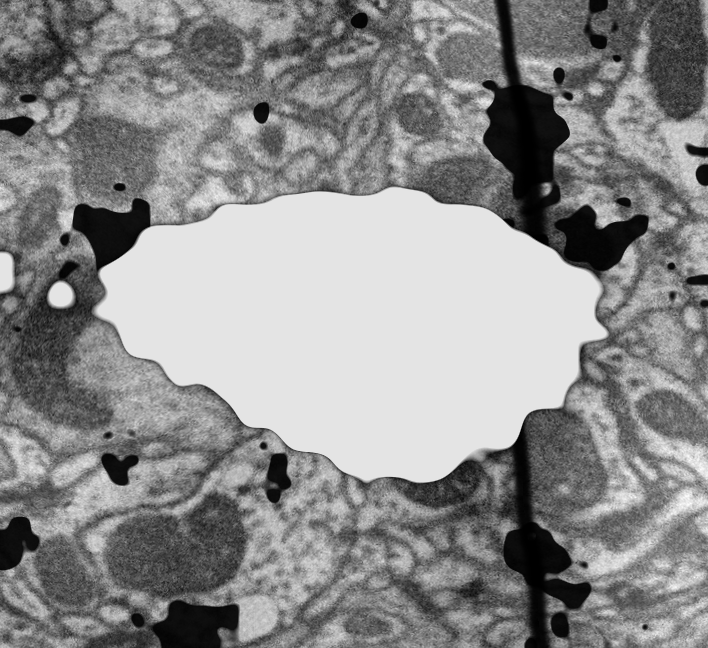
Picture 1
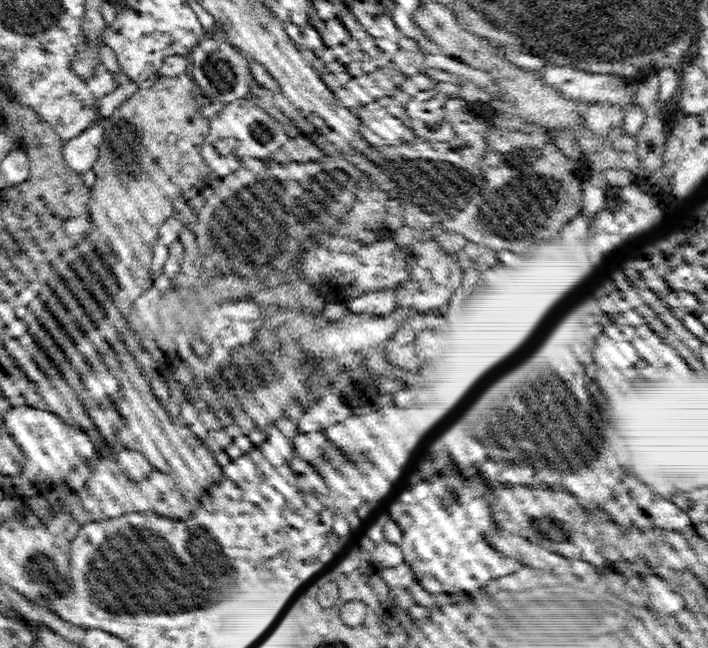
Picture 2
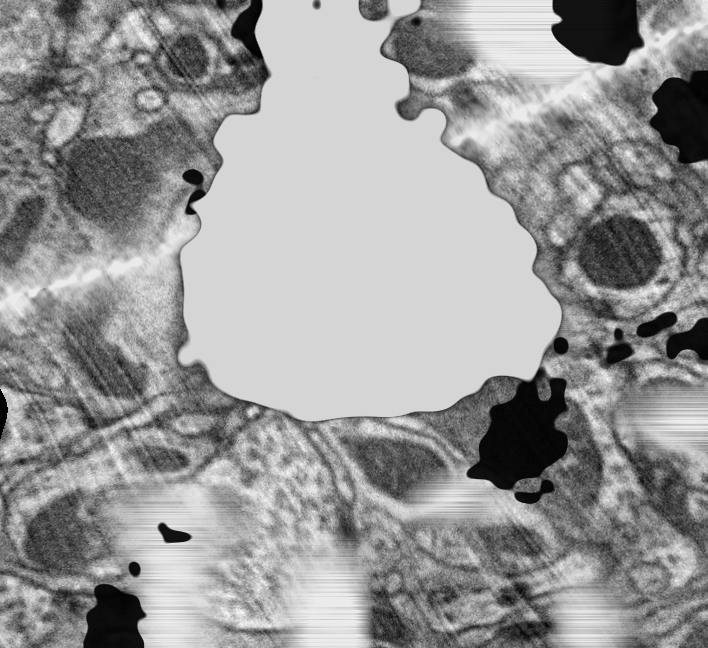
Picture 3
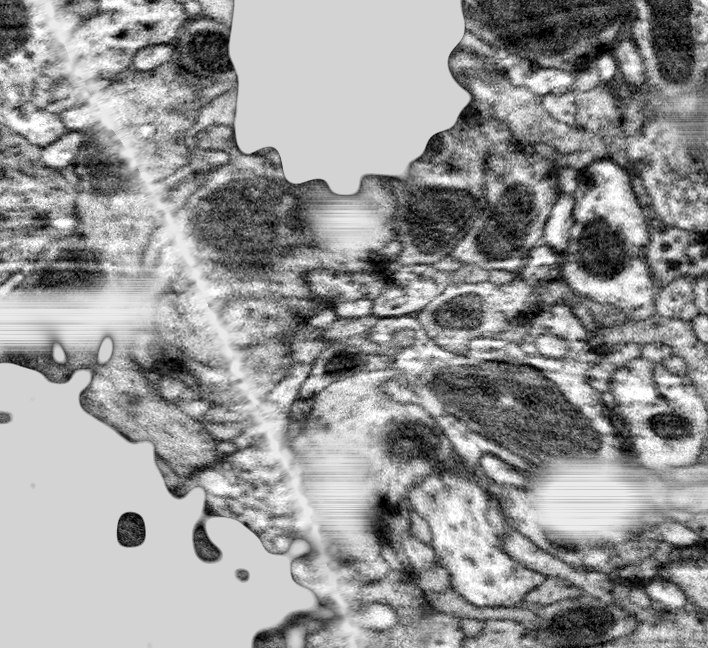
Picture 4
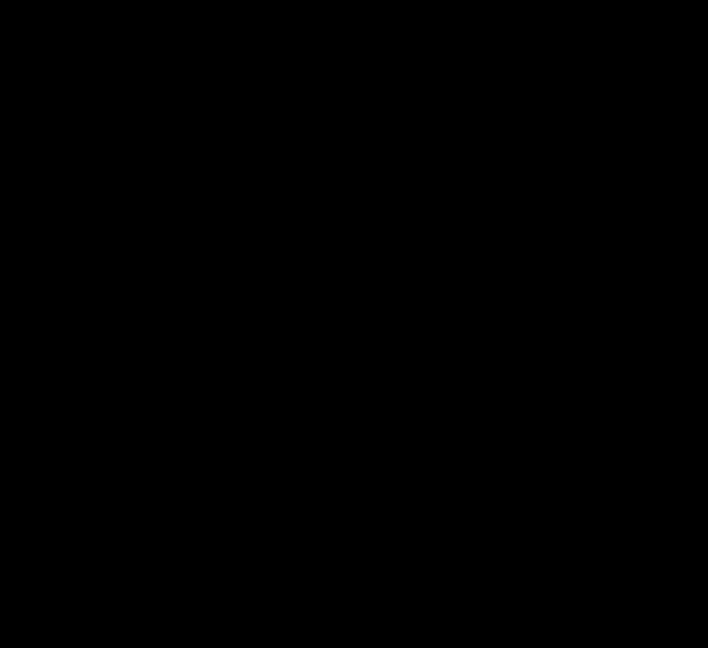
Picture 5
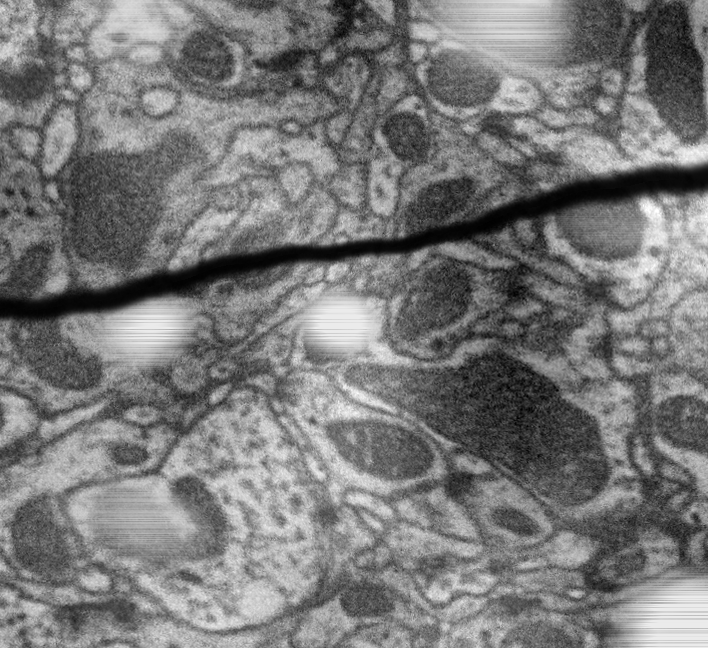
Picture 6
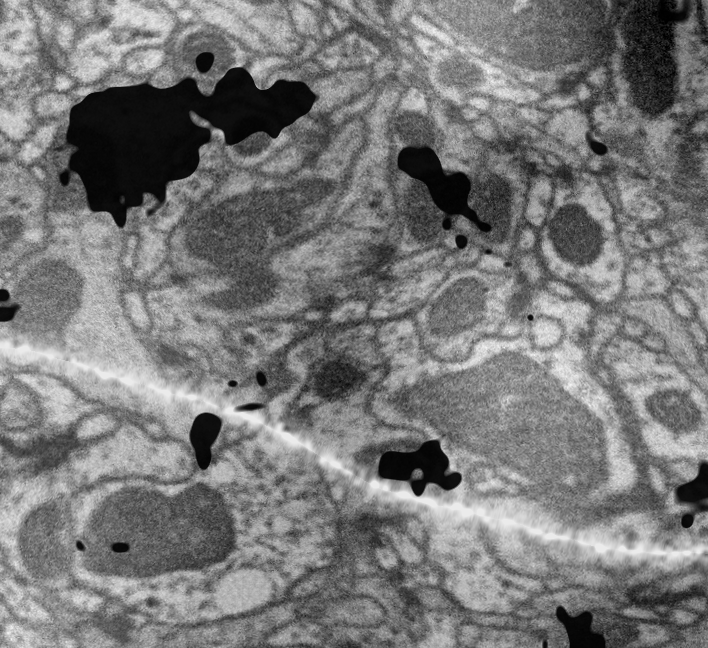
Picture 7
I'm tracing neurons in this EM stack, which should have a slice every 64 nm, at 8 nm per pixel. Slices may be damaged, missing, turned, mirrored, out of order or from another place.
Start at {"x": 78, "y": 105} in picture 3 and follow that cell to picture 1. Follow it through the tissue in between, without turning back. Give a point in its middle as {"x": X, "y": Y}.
{"x": 66, "y": 110}

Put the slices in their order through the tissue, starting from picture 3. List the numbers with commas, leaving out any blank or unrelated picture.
3, 6, 1, 7, 4, 2

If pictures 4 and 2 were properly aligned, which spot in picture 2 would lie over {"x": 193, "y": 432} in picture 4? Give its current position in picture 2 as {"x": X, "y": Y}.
{"x": 192, "y": 442}

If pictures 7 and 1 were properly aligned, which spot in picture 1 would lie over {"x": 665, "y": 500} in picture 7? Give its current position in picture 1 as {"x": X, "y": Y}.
{"x": 667, "y": 502}

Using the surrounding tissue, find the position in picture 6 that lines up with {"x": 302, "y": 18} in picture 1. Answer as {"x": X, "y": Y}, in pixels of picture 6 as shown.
{"x": 295, "y": 32}

